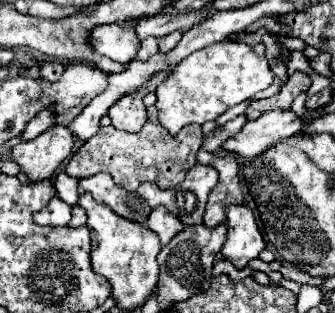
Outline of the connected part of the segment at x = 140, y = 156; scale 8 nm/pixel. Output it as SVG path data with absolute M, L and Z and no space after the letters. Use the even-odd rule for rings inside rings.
M156 106L148 108L148 120L136 134L118 130L114 126L100 128L98 134L84 142L82 148L70 158L66 174L80 180L84 176L94 176L96 172L108 172L114 182L128 192L134 192L146 180L156 182L160 188L178 186L186 172L196 164L196 152L202 146L202 126L184 126L176 136L172 136L164 126L160 126L156 114Z

